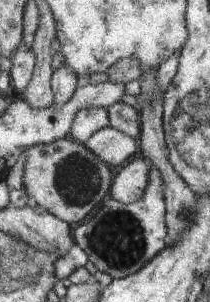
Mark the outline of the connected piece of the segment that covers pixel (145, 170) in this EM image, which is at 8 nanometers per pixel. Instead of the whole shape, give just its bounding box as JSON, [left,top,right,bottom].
[109,155,150,204]

